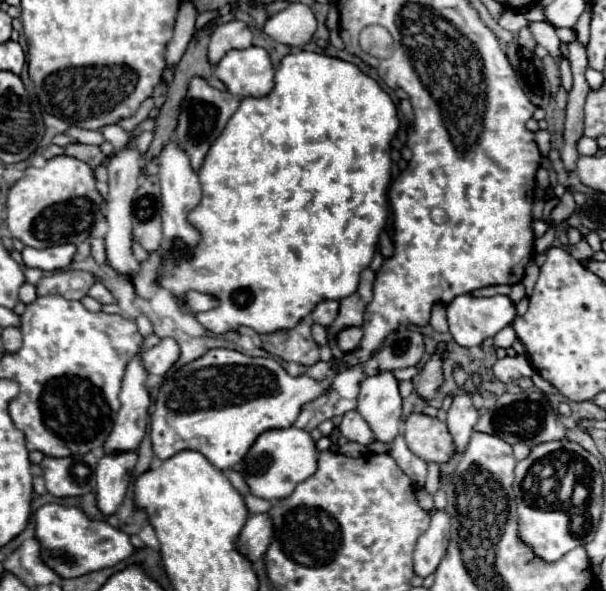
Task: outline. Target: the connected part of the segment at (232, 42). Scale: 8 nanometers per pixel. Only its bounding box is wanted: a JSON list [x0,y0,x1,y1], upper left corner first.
[208,21,254,63]

